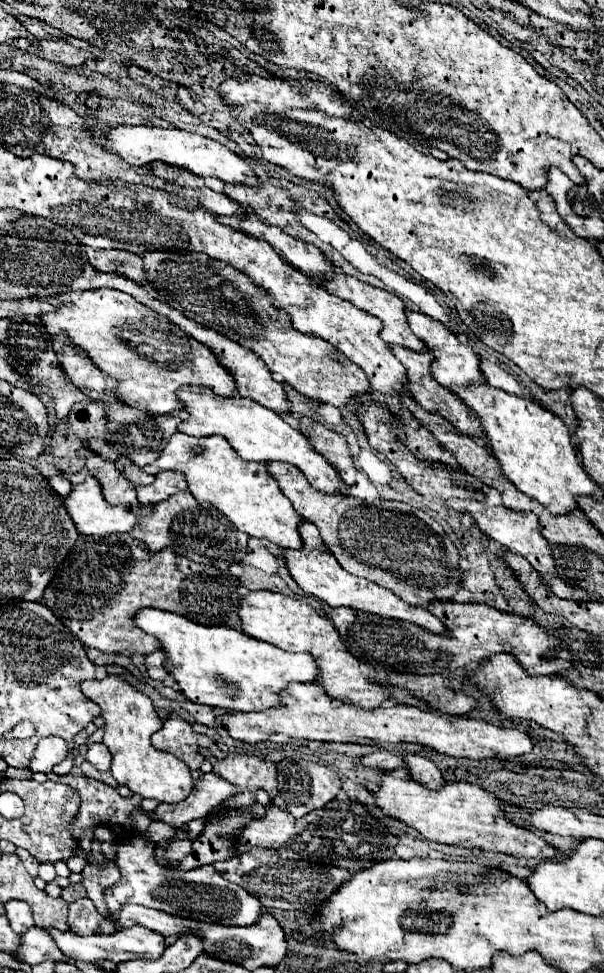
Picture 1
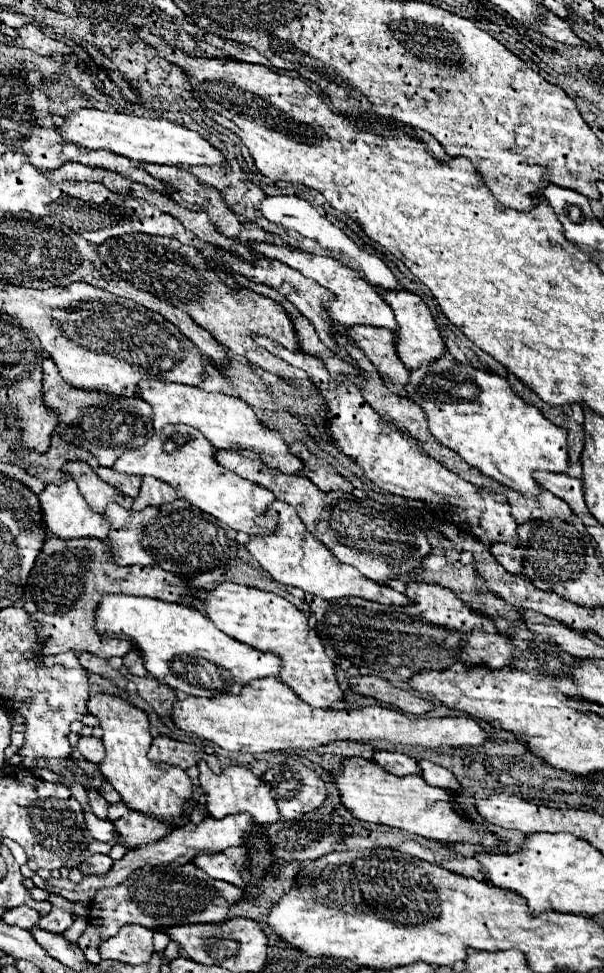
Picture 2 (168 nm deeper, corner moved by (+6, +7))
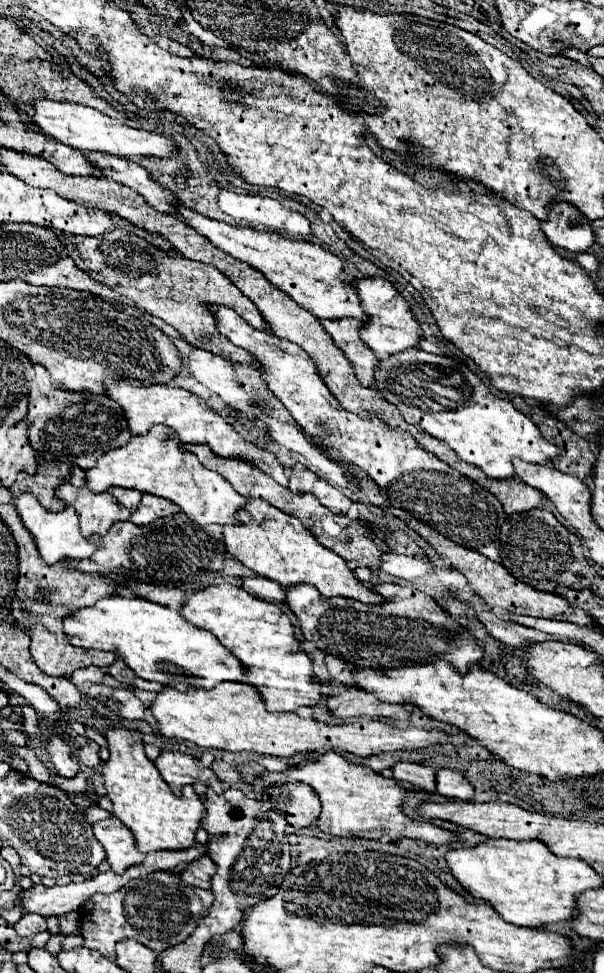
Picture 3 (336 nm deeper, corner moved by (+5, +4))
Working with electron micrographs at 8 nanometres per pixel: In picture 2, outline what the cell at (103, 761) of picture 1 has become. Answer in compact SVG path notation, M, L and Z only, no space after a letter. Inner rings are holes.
M79 737L79 741L77 741L77 753L83 759L91 761L91 763L101 763L101 759L105 757L105 747L95 737Z

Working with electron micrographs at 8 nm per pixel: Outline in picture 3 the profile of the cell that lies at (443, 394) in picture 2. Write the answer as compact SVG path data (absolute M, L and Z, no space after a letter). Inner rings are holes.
M416 348L394 354L392 358L382 358L376 370L376 390L380 390L380 394L402 412L408 424L432 434L436 440L446 442L464 462L482 468L490 478L508 480L516 476L512 458L520 458L532 464L552 464L558 454L558 446L542 438L530 416L518 412L510 400L492 394L478 374L474 374L464 362L458 362L450 356L438 356Z

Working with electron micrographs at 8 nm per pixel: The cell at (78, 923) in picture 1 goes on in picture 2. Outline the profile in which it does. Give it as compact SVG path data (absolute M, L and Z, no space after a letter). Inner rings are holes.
M53 907L47 915L43 915L37 923L37 929L45 929L51 933L63 933L73 923L73 915L69 911Z

